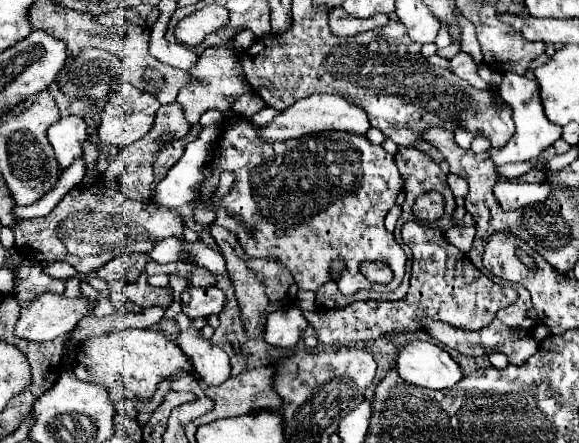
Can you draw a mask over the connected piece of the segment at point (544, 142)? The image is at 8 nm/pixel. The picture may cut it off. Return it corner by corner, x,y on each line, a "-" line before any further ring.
506,74
500,88
498,88
498,94
502,98
506,98
506,102
512,106
514,110
514,122
516,122
516,132
514,136
508,140
508,144
500,150
492,150
490,158
494,164
504,164
504,162
530,162
530,160
536,160
546,148
550,148
560,136
562,136
562,128
556,126
556,124
550,124
546,114
544,114
544,108
542,108
542,102
540,102
540,96
538,96
538,84
536,80
530,80
526,76
518,76
518,74

